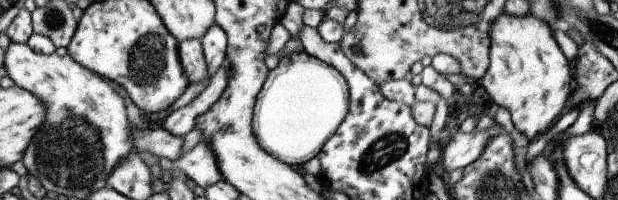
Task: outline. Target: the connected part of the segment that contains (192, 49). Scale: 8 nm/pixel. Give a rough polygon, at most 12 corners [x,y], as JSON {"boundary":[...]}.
{"boundary":[[201,40],[179,42],[178,53],[190,84],[207,79]]}

